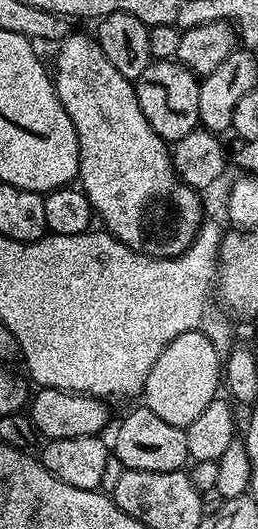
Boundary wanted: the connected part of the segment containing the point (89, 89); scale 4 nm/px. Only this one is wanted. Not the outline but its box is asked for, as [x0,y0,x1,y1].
[52,32,204,258]

